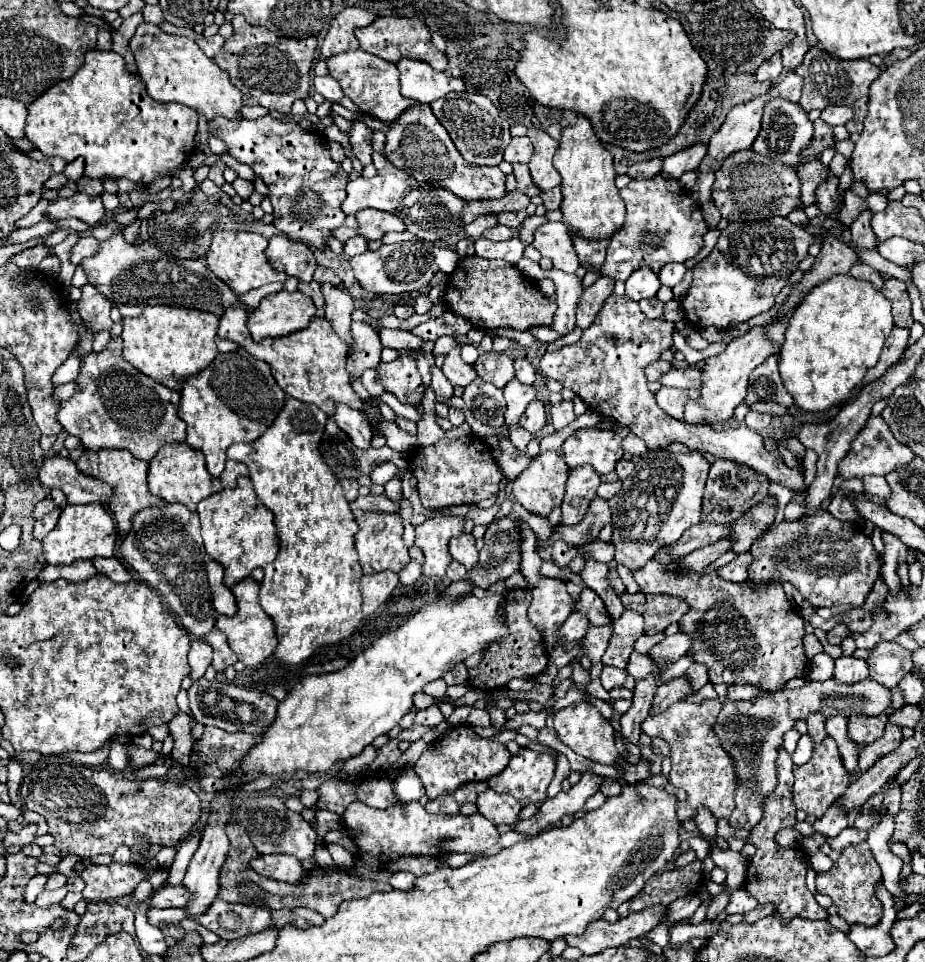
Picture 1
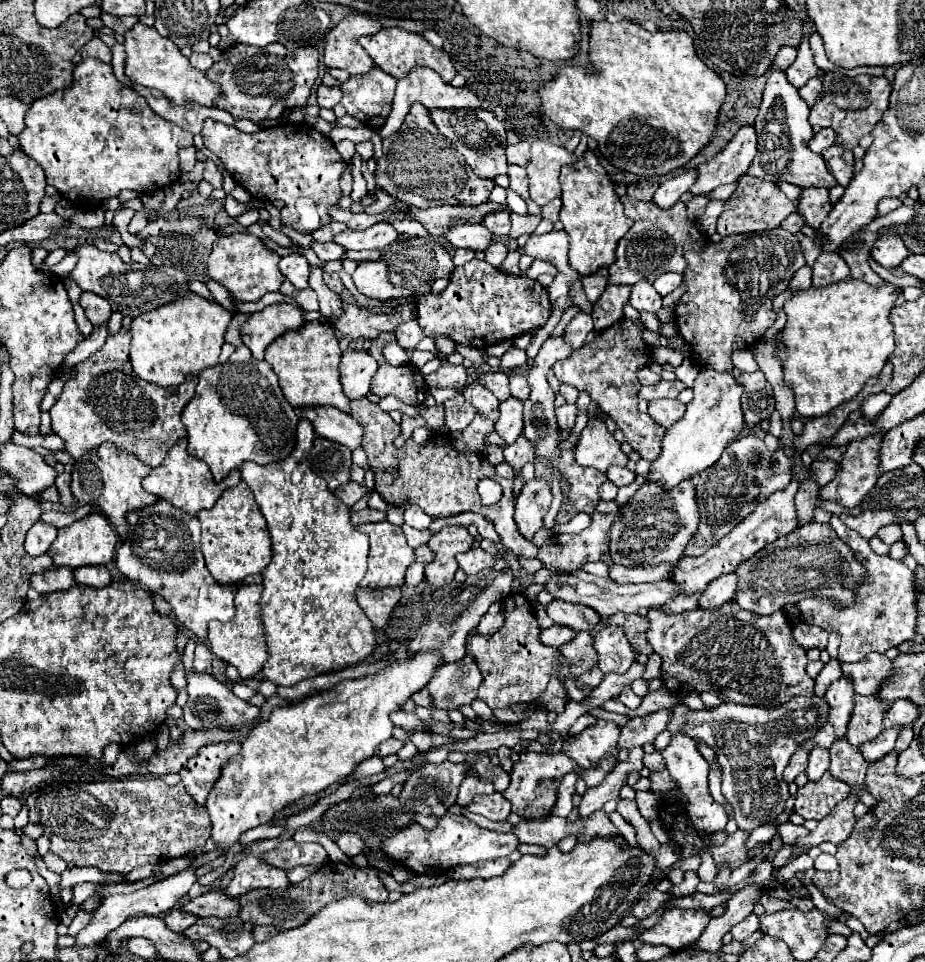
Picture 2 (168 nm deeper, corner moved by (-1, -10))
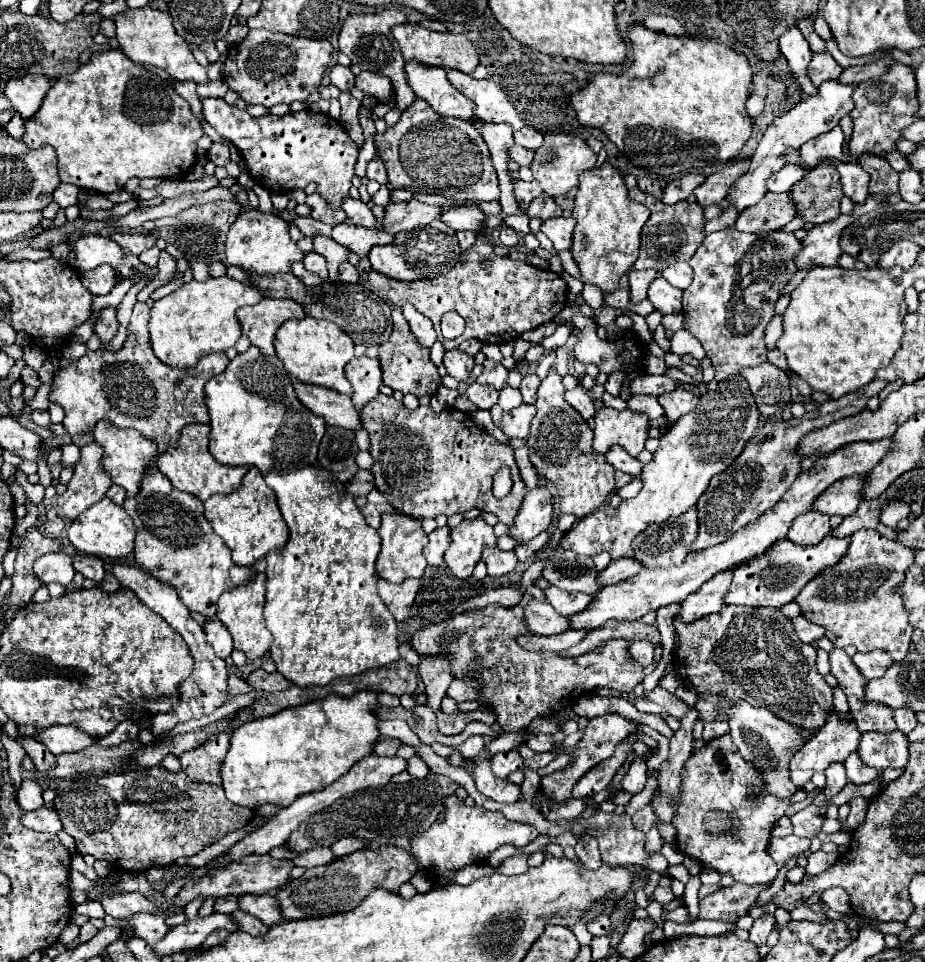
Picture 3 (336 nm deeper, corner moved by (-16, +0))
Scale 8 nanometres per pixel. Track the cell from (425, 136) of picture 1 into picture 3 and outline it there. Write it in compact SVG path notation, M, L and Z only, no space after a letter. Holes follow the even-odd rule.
M414 98L394 126L384 134L374 132L378 158L388 170L392 188L404 188L420 194L440 194L452 200L498 200L500 188L488 146L480 132L460 118L438 116L428 102Z

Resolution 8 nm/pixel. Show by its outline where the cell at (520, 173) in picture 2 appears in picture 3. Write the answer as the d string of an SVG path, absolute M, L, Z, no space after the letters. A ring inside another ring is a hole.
M514 144L512 150L508 150L508 154L510 154L510 158L516 160L520 166L530 166L530 164L532 164L532 158L534 158L534 152L532 152L532 150L522 148L522 146L518 146L518 144Z

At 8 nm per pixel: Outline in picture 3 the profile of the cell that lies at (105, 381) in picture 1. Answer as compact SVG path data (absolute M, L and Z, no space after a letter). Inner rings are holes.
M142 302L134 306L132 320L128 324L128 340L120 352L86 352L82 358L70 362L64 368L56 368L52 376L50 402L64 408L64 428L68 434L92 432L98 420L110 420L118 428L136 428L146 438L158 442L160 450L168 450L178 442L180 430L186 424L208 424L208 408L204 386L210 378L224 372L228 356L208 354L192 370L172 370L164 366L150 346L148 316L150 308Z

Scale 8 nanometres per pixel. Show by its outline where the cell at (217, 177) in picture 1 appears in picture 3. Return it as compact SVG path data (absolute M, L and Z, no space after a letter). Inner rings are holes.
M212 142L210 150L208 150L208 160L212 160L216 166L226 166L230 162L228 146L222 142Z

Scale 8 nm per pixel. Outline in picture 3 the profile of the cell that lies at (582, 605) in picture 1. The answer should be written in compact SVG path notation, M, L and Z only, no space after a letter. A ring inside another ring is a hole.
M556 586L544 588L544 596L546 596L546 602L554 606L554 610L560 612L562 616L572 616L576 612L582 612L592 600L592 596L588 594L570 594L570 592L558 590Z

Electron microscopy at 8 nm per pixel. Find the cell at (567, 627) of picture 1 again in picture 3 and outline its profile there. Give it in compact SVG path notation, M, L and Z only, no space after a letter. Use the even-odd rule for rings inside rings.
M532 600L526 604L524 618L528 630L542 636L552 636L568 630L568 618L558 614L550 604L540 600Z

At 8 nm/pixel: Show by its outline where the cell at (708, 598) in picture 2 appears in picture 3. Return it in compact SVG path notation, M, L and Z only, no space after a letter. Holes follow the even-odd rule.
M720 572L712 580L708 580L696 594L690 594L684 602L680 602L680 610L674 616L680 622L692 622L712 612L718 612L724 604L724 596L730 588L732 572Z

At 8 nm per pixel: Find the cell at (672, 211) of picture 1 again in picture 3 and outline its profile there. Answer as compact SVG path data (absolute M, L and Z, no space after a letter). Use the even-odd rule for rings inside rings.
M632 188L630 198L644 204L652 214L648 218L648 222L642 228L642 246L640 246L640 256L634 264L634 270L644 270L644 268L654 268L656 272L662 272L668 264L676 262L676 260L690 260L692 254L698 250L698 246L704 240L704 214L702 208L688 202L678 202L674 206L664 206L660 200L656 200L654 196L640 192L638 188Z

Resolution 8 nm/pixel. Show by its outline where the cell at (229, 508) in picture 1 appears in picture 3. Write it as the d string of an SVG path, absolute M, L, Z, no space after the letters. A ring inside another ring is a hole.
M256 468L246 472L236 492L226 496L210 496L204 502L204 516L212 524L214 532L232 550L232 560L238 566L252 566L256 560L264 558L266 552L282 548L288 542L288 526L278 510L276 494L272 488L268 488L264 476Z

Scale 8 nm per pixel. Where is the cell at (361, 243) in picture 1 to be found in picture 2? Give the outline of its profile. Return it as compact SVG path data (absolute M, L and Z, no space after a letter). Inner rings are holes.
M313 242L311 248L315 250L315 254L317 254L321 260L341 260L343 254L347 252L347 250L345 250L341 244L337 244L337 242L325 242L325 244Z

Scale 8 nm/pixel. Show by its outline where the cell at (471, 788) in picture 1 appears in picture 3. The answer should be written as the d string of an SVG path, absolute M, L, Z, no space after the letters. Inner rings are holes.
M510 750L510 752L502 752L502 754L496 754L492 758L492 772L498 776L498 778L508 778L510 772L514 770L522 770L522 756L518 750Z

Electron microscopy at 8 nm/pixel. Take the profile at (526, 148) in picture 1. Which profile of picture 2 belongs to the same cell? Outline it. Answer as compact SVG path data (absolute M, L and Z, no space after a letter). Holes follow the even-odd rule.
M519 142L507 148L507 162L509 164L517 164L517 166L525 166L529 162L531 156L531 146L527 142Z

